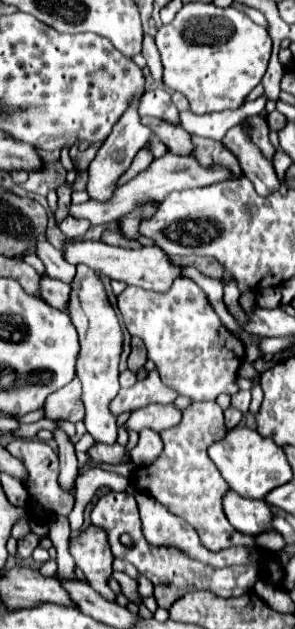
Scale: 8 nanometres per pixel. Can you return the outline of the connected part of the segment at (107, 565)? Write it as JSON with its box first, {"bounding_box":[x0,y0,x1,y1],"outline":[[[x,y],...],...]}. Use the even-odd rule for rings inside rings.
{"bounding_box":[70,525,116,601],"outline":[[[88,525],[78,535],[70,537],[70,553],[92,585],[96,593],[100,593],[108,601],[116,601],[116,593],[108,587],[108,579],[112,573],[112,551],[108,545],[108,535],[100,531],[100,527]]]}

